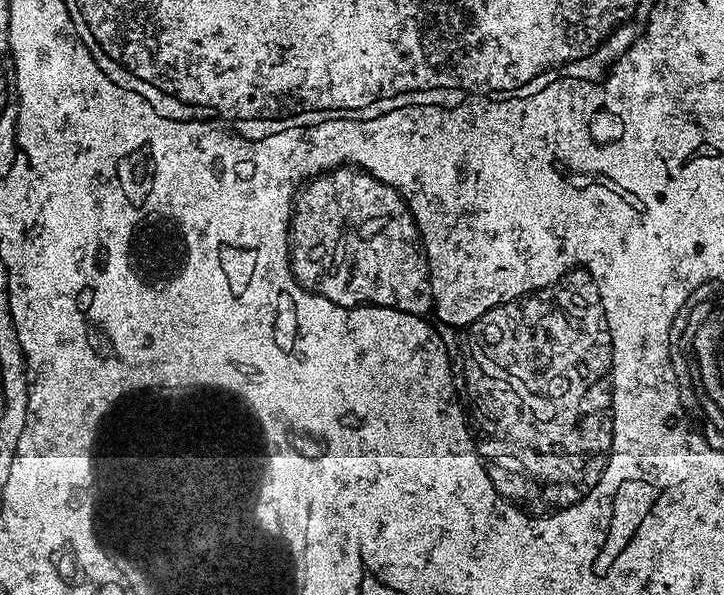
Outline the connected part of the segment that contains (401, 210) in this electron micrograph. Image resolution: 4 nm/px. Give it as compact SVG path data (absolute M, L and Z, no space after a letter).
M341 166L330 172L322 172L313 176L297 191L292 206L292 218L288 222L288 262L292 266L292 276L305 292L313 292L315 296L326 298L343 308L393 308L399 312L410 312L414 316L427 317L433 311L432 283L428 281L428 255L424 253L424 241L416 229L416 220L408 208L407 202L400 197L400 192L390 185L383 184L368 172L361 172L355 166Z

